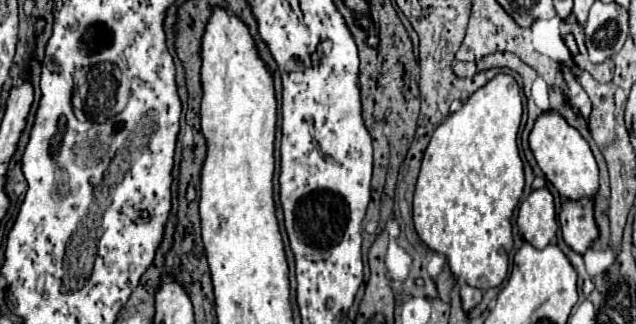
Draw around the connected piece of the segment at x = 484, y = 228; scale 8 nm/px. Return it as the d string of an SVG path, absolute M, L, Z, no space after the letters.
M497 75L433 133L423 155L413 197L419 239L445 255L451 275L481 291L501 285L513 247L511 215L523 193L523 163L517 151L521 95L513 77Z

